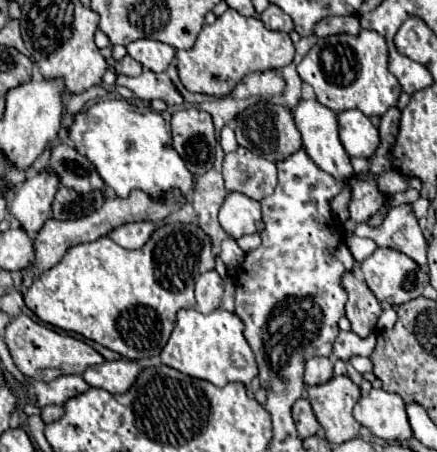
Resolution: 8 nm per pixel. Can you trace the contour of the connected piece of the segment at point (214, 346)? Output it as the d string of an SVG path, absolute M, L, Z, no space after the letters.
M181 309L177 313L177 325L171 333L169 343L161 351L161 361L195 379L223 387L227 383L243 383L245 387L257 377L257 363L249 343L243 337L243 323L235 313L215 309L203 315L195 309Z

